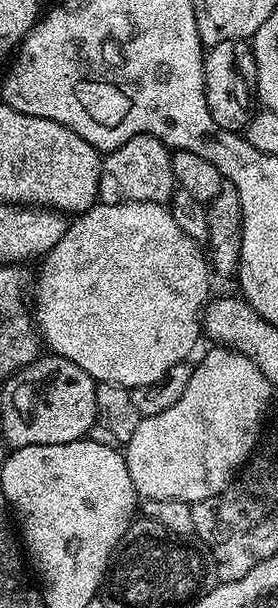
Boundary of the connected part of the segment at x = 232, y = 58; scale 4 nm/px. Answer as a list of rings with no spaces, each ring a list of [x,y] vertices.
[[[228,40],[212,45],[205,52],[205,97],[211,110],[211,118],[219,122],[223,130],[244,133],[255,111],[257,67],[253,49],[246,41]]]

